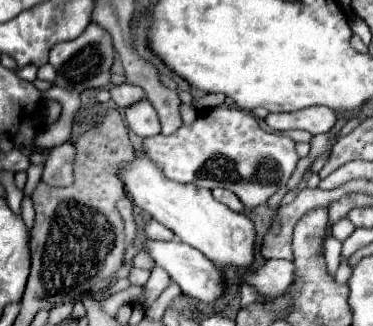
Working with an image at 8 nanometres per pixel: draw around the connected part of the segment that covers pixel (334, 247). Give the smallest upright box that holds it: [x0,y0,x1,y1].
[325,236,341,272]

